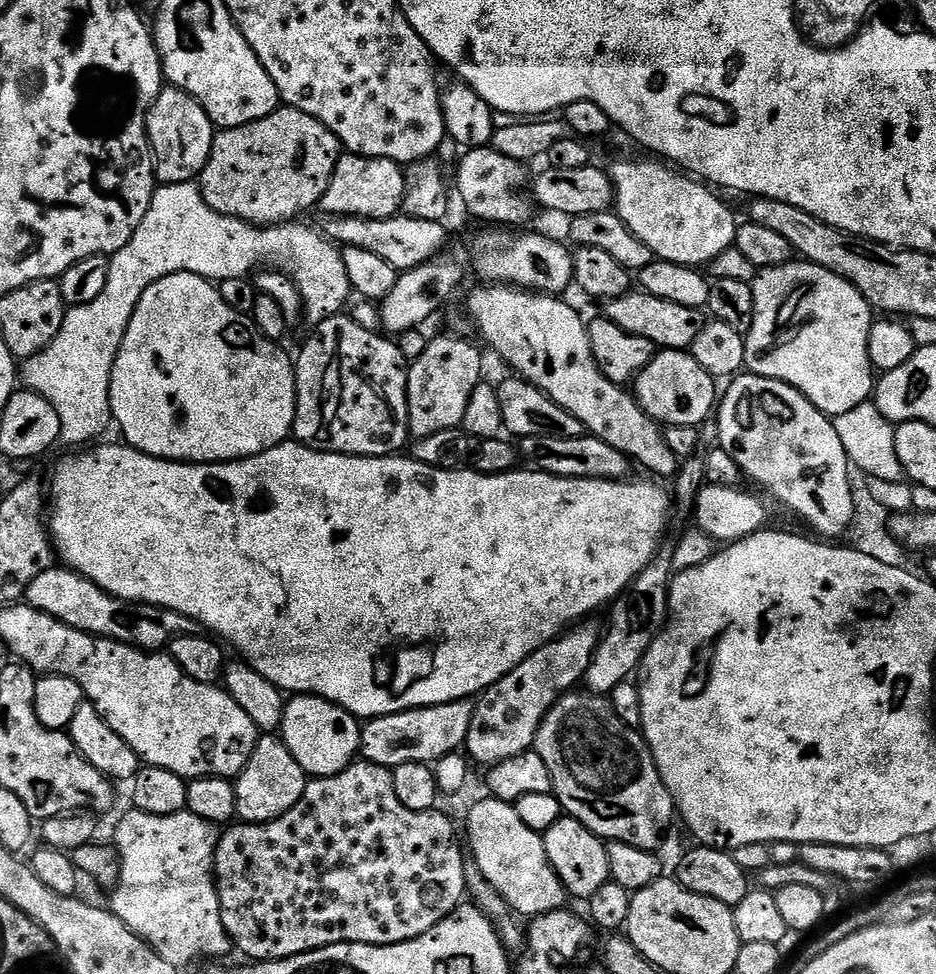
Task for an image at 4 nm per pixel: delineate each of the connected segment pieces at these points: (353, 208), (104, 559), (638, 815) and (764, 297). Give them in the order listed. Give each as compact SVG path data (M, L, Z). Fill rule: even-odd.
M341 155L338 166L334 166L334 178L326 186L326 194L320 199L319 207L325 208L328 216L361 216L362 218L390 218L397 215L404 206L404 168L392 160L370 158L369 156Z
M289 438L289 439L287 439L287 440L285 440L285 441L284 441L284 443L283 443L283 444L279 444L279 445L278 445L278 446L274 446L274 447L273 447L273 448L271 448L271 449L270 449L270 450L266 450L266 451L265 451L265 452L263 452L263 453L262 453L262 454L258 454L258 455L257 455L257 456L251 456L251 457L250 457L250 458L246 458L246 459L245 459L245 460L228 460L228 461L226 461L226 463L224 463L224 464L186 464L186 463L183 463L183 462L181 462L181 461L179 461L179 460L160 460L160 459L158 459L158 457L157 457L157 456L147 456L147 455L146 455L146 453L145 453L145 452L139 452L139 451L138 451L138 449L137 449L137 448L129 448L129 447L128 447L128 445L127 445L127 443L124 443L124 442L119 442L119 443L120 443L120 444L104 444L104 443L105 443L105 442L100 442L100 443L97 443L97 444L96 444L96 445L95 445L95 446L92 446L92 447L89 447L89 448L88 448L88 449L87 449L87 450L84 450L84 451L81 451L81 452L84 452L84 453L82 453L82 454L81 454L81 456L68 456L68 457L66 457L66 458L65 458L65 460L64 460L64 461L62 461L62 462L61 462L61 464L60 464L60 465L58 465L58 466L57 466L57 468L56 468L56 473L54 473L54 474L53 474L53 476L52 476L52 488L51 488L51 484L50 484L50 492L51 492L51 495L52 495L52 492L53 492L53 494L54 494L54 495L56 495L56 509L54 509L54 510L53 510L53 512L52 512L52 509L51 509L51 512L50 512L50 535L51 535L51 537L52 537L52 543L53 543L53 545L54 545L54 552L55 552L55 555L56 555L56 556L57 556L57 557L59 557L59 559L60 559L60 556L61 556L61 558L62 558L62 559L64 559L64 560L61 560L61 561L63 561L63 563L64 563L64 564L65 564L65 565L67 565L67 567L69 567L69 568L71 568L71 569L72 569L72 571L73 571L73 572L77 572L77 573L78 573L78 574L82 574L82 575L83 575L83 576L85 576L85 577L86 577L86 578L90 578L90 582L94 582L94 583L95 583L95 584L97 584L97 586L98 586L98 587L100 587L100 588L101 588L101 589L102 589L102 590L106 590L106 591L107 591L107 592L109 592L109 593L110 593L110 594L111 594L111 596L117 596L117 598L118 598L118 599L119 599L119 600L131 600L131 601L132 601L132 603L134 603L134 604L153 604L153 605L154 605L154 606L162 606L162 607L163 607L163 608L169 608L169 609L170 609L170 610L178 610L178 614L186 614L186 618L194 618L194 619L195 619L195 620L197 620L197 622L199 622L199 623L200 623L200 626L201 626L201 629L204 629L204 630L207 630L207 631L208 631L208 632L209 632L209 633L211 633L211 635L212 635L212 636L213 636L213 637L216 637L216 638L219 638L219 639L220 639L220 640L221 640L221 641L223 641L223 643L224 643L224 644L225 644L225 645L228 645L228 644L233 644L233 646L234 646L234 647L236 647L236 648L237 648L237 650L238 650L238 651L240 651L240 652L241 652L241 653L240 653L240 652L237 652L237 653L239 653L239 655L240 655L240 656L241 656L241 657L243 657L243 659L244 659L244 660L245 660L245 661L246 661L246 662L247 662L247 664L249 664L249 665L250 665L250 667L252 667L252 668L253 668L253 669L254 669L254 670L258 670L258 674L262 674L262 678L266 678L266 679L267 679L267 680L269 680L269 681L270 681L270 682L274 682L274 686L278 686L278 687L279 687L279 688L280 688L280 690L281 690L281 692L283 692L283 693L285 693L285 694L303 694L303 695L305 695L305 696L321 696L321 698L322 698L322 699L324 699L324 700L329 700L329 701L330 701L330 702L334 702L334 703L335 703L335 704L336 704L336 705L338 705L338 706L339 706L339 707L340 707L340 708L345 708L345 710L346 710L346 711L348 711L348 712L349 712L349 714L351 714L351 716L354 716L354 717L357 717L357 718L359 718L359 719L360 719L360 720L361 720L361 721L364 721L364 722L367 722L367 721L370 721L370 720L372 720L372 719L373 719L373 718L374 718L374 717L376 717L376 716L385 716L385 715L386 715L386 714L394 714L394 713L395 713L395 712L405 712L405 711L406 711L406 710L410 710L410 709L411 709L411 708L425 708L425 707L426 707L426 706L438 706L438 705L439 705L439 704L445 704L445 703L446 703L446 702L454 702L454 701L455 701L455 700L466 700L466 699L469 699L469 698L476 698L476 697L479 697L479 695L480 695L480 693L481 693L481 692L484 692L484 691L485 691L485 690L487 690L487 689L488 689L488 688L489 688L489 687L490 687L490 686L494 686L494 682L498 682L498 681L499 681L499 680L500 680L500 679L502 679L502 677L503 677L503 676L505 676L505 675L506 675L506 674L510 674L510 670L514 670L514 666L518 666L518 665L519 665L519 664L521 664L521 663L522 663L522 662L526 662L526 658L530 658L530 654L534 654L534 650L538 650L538 649L539 649L539 648L541 648L541 646L543 646L543 645L544 645L544 644L548 644L548 643L549 643L549 642L550 642L550 641L551 641L551 640L555 640L555 639L556 639L556 637L557 637L557 636L559 636L559 635L560 635L560 633L561 633L561 632L563 632L563 631L565 631L565 629L567 629L567 628L568 628L568 627L569 627L569 626L572 626L572 625L575 625L575 624L576 624L576 623L577 623L577 622L580 622L580 621L583 621L583 620L584 620L584 619L585 619L585 618L588 618L588 617L591 617L591 616L592 616L592 615L593 615L593 614L596 614L596 613L592 613L592 612L596 612L596 611L598 611L598 610L599 610L599 608L600 608L600 607L602 607L602 606L603 606L603 604L604 604L604 603L605 603L605 605L607 605L607 604L608 604L608 603L609 603L609 602L612 602L612 601L614 601L614 600L616 600L616 598L617 598L617 597L618 597L618 596L620 596L620 595L622 595L622 594L623 594L623 592L624 592L624 591L626 591L626 590L627 590L627 589L628 589L628 585L629 585L629 584L630 584L630 583L631 583L631 581L632 581L632 580L634 580L634 579L636 579L636 578L638 578L638 576L639 576L639 575L640 575L640 574L642 574L642 572L643 572L643 570L644 570L644 568L645 568L645 567L646 567L646 566L647 566L647 564L648 564L648 563L650 563L650 562L651 562L651 560L652 560L652 559L654 559L654 558L655 558L655 554L656 554L656 552L657 552L657 549L658 549L658 547L659 547L659 546L660 546L660 545L661 545L661 543L662 543L662 541L663 541L663 540L664 540L664 539L665 539L665 536L666 536L666 533L664 533L664 523L666 523L666 522L667 522L667 520L668 520L668 504L667 504L667 502L666 502L666 501L664 501L664 492L663 492L663 490L662 490L662 489L660 489L660 488L659 488L659 486L658 486L658 485L656 485L656 484L639 484L639 482L638 482L638 481L636 481L636 480L632 480L632 479L633 479L633 478L625 478L625 479L622 479L622 480L579 480L579 479L578 479L578 478L570 478L570 477L569 477L569 476L551 476L551 474L550 474L550 473L548 473L548 472L538 472L538 471L535 471L535 470L524 470L524 471L528 471L528 472L520 472L520 471L521 471L521 470L513 470L513 471L511 471L511 472L499 472L499 474L497 474L497 476L488 476L488 475L487 475L487 474L485 474L485 472L478 472L478 471L475 471L475 470L457 470L457 469L456 469L456 468L445 468L445 467L443 467L443 466L441 466L441 467L438 467L438 468L435 468L435 467L434 467L434 466L430 466L430 465L429 465L429 464L423 464L423 463L422 463L422 462L418 462L418 461L417 461L417 460L413 460L413 459L412 459L412 457L411 457L411 455L408 455L408 454L397 454L397 455L395 455L395 456L343 456L343 455L342 455L342 454L338 454L338 453L337 453L337 452L319 452L319 450L317 450L317 449L316 449L316 448L308 448L308 447L307 447L307 446L306 446L306 445L305 445L305 444L301 444L301 443L299 443L299 442L297 442L297 441L296 441L296 440L295 440L295 439L292 439L292 438Z
M573 690L561 696L557 704L546 714L546 718L536 735L534 750L540 755L542 762L546 762L546 770L550 770L550 778L552 779L552 792L558 798L561 809L567 815L574 817L575 820L581 820L593 834L605 842L617 840L618 842L626 842L630 846L638 846L638 850L655 853L661 851L660 847L664 844L664 835L667 834L668 827L672 824L672 816L674 820L672 795L670 790L666 790L666 782L662 782L662 774L658 774L658 766L654 762L652 752L648 748L647 742L644 741L643 735L637 729L631 728L626 722L622 722L622 718L616 714L616 707L612 705L612 701L607 695L596 696L587 690Z
M793 260L791 263L782 266L759 269L751 285L754 294L754 321L752 321L751 328L744 340L746 346L744 365L751 375L770 377L771 380L782 381L784 384L796 388L816 409L829 418L847 414L854 407L862 406L873 399L876 378L872 363L869 360L869 334L872 329L874 310L868 300L852 283L846 282L840 275L826 270L825 267L820 267L805 260Z

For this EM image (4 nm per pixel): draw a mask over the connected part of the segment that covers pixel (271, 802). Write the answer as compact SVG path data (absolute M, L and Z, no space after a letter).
M276 734L259 737L246 762L246 766L235 777L236 816L246 824L265 824L286 814L302 798L310 777L298 766L294 754Z

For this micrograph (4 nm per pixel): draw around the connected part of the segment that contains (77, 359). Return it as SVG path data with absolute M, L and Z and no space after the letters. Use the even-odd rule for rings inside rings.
M195 183L160 184L159 187L157 187L156 193L150 198L150 210L146 210L146 218L142 218L142 222L138 222L138 230L134 230L130 242L126 242L126 246L122 246L122 250L112 253L108 261L108 265L110 266L110 278L106 278L106 290L102 290L102 294L98 294L98 298L94 298L94 302L86 302L77 308L69 307L64 313L62 330L58 330L58 338L54 338L54 342L50 342L50 346L46 346L46 350L42 350L38 354L31 356L30 359L23 361L23 387L27 389L27 391L37 392L42 398L46 398L46 402L50 402L54 406L54 411L58 414L60 434L63 443L84 444L80 446L88 446L93 442L99 441L101 437L103 437L100 435L102 435L108 427L110 429L113 427L114 421L112 419L112 407L110 406L110 378L112 377L112 367L118 358L118 350L122 346L122 338L130 326L130 318L134 318L134 310L138 306L142 294L146 294L146 290L154 282L158 282L170 274L174 274L175 272L189 272L190 274L198 274L204 280L219 282L226 278L245 278L249 274L255 273L261 266L271 265L273 269L283 272L295 282L303 300L302 316L304 320L309 320L309 325L315 326L321 324L326 318L341 315L341 313L345 311L344 303L347 302L348 296L351 297L353 295L352 287L350 286L350 278L346 278L346 262L344 261L343 251L341 251L337 245L333 244L331 240L321 235L317 229L316 233L314 229L307 228L306 225L300 223L304 222L285 222L282 224L273 224L271 226L247 224L244 220L239 220L233 216L218 214L218 210L210 210L206 198L200 193L200 189Z

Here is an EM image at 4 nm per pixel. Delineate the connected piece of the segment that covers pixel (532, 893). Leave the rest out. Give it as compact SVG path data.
M487 799L478 801L468 812L466 848L471 861L482 870L490 886L502 894L517 917L535 918L561 911L570 897L554 866L550 866L550 858L546 858L543 835L530 830L509 801Z

